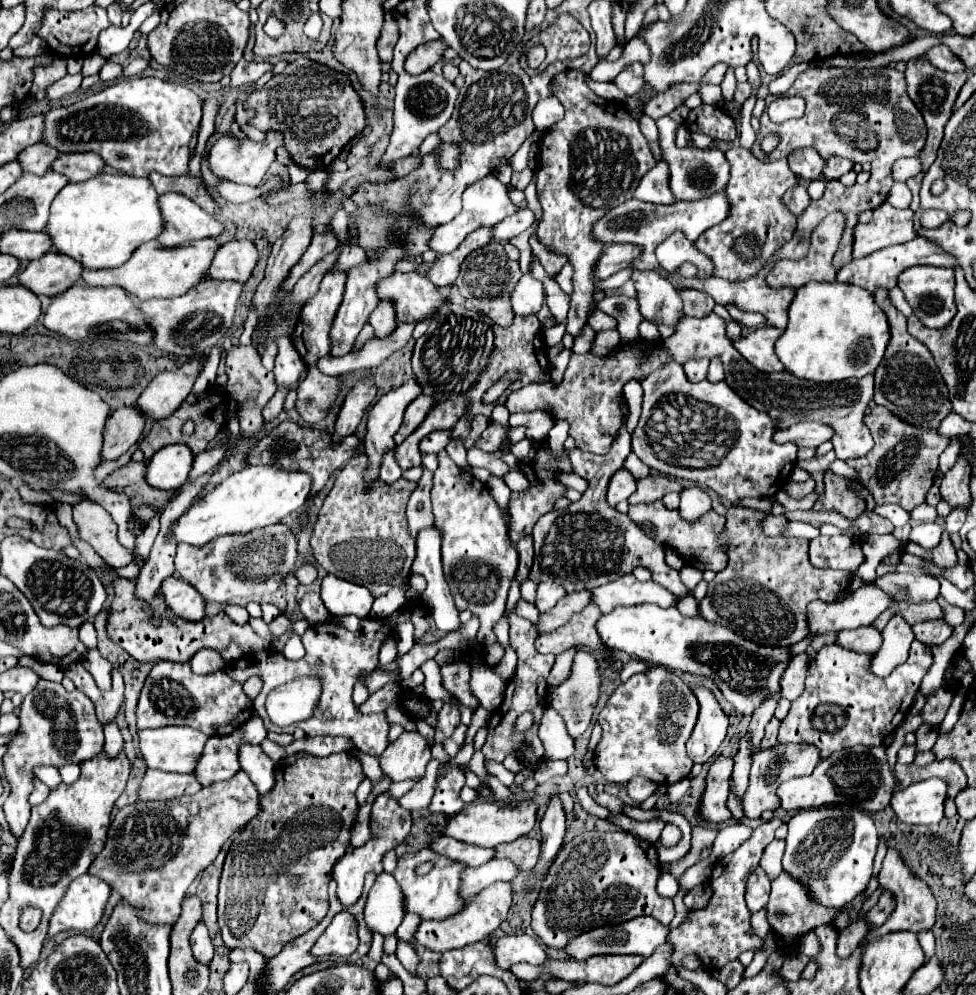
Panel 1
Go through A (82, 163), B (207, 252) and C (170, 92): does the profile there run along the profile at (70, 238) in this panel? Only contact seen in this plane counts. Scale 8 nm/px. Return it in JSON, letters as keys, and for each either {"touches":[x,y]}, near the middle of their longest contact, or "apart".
{"A":{"touches":[85,180]},"B":{"touches":[123,263]},"C":{"touches":[131,175]}}

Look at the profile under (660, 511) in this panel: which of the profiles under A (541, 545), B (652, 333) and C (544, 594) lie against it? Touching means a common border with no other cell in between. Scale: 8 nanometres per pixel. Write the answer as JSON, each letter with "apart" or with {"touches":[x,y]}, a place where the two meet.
{"A":{"touches":[632,520]},"B":"apart","C":"apart"}

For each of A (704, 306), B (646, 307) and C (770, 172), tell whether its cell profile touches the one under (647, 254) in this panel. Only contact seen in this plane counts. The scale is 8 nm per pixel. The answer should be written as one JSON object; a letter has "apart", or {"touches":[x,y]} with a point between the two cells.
{"A":"apart","B":{"touches":[647,270]},"C":{"touches":[721,221]}}

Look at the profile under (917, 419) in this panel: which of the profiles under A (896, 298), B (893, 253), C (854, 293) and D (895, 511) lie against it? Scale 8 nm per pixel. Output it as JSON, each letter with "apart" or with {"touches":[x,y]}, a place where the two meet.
{"A":{"touches":[895,307]},"B":{"touches":[881,288]},"C":{"touches":[888,331]},"D":"apart"}

